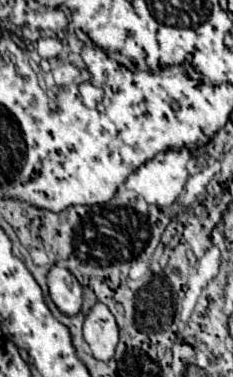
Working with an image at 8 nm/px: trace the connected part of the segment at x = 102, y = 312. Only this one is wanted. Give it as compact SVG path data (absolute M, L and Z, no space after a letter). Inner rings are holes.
M96 302L84 320L84 340L88 342L92 356L98 360L110 360L118 346L118 324L114 314L102 302Z

